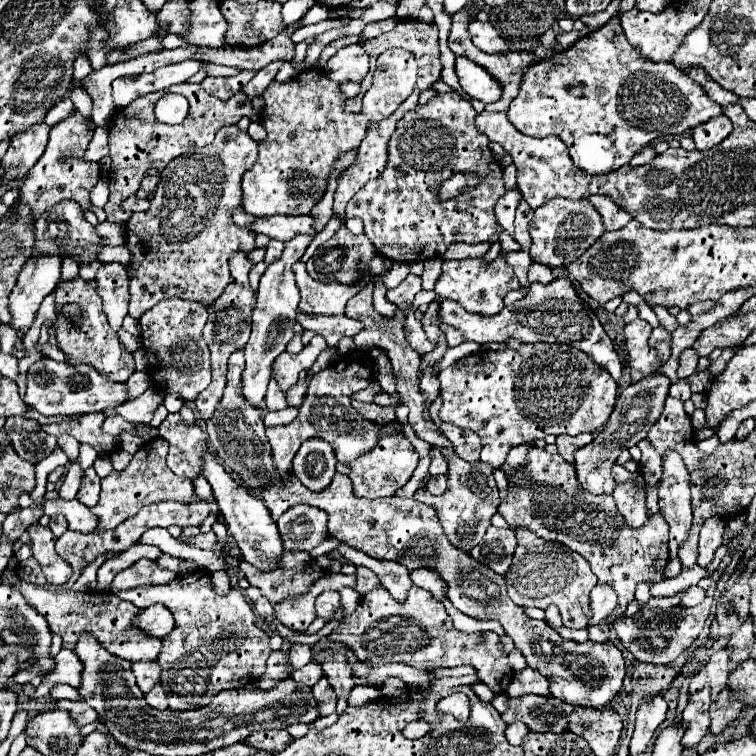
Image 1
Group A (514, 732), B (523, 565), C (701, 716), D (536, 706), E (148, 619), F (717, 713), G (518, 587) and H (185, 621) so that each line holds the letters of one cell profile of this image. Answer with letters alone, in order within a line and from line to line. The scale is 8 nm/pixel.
A
B G
C
D
E
F
H

